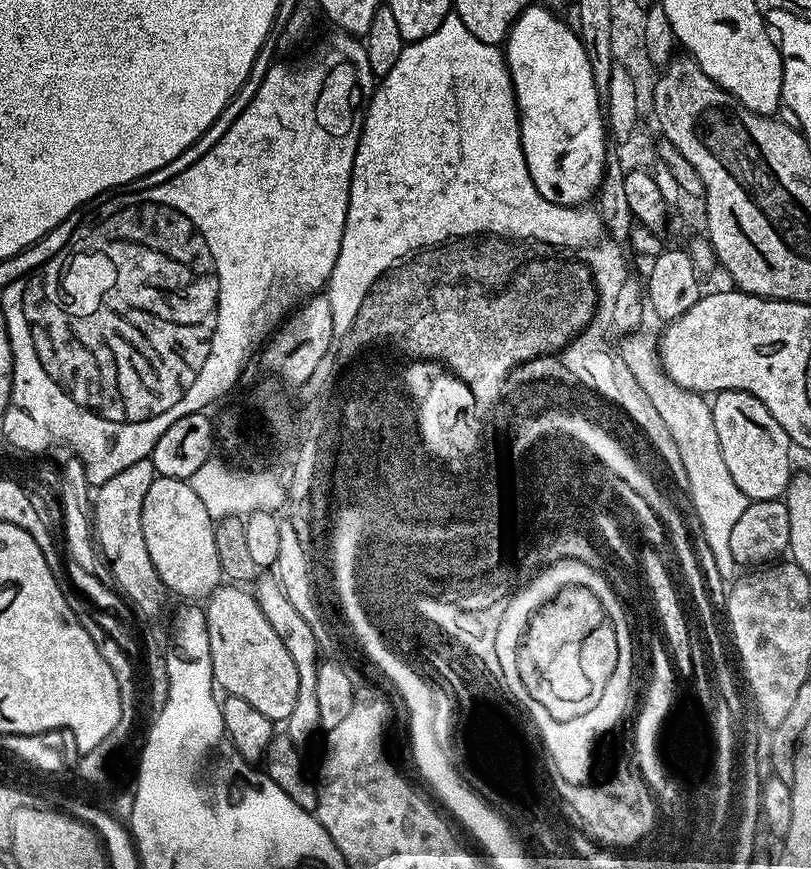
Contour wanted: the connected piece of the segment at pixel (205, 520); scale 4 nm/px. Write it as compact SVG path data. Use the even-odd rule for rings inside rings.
M157 476L146 493L145 501L142 502L141 522L150 562L154 564L154 570L158 572L159 578L169 593L177 592L180 596L186 596L182 598L198 598L194 596L207 598L221 587L222 575L215 546L214 521L206 510L206 506L202 506L198 494L194 494L189 481Z

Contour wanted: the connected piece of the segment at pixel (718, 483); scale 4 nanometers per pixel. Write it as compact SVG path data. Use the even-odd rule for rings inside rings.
M629 335L623 341L624 348L619 349L620 356L626 366L630 366L630 374L638 378L638 386L646 390L650 403L658 409L662 422L666 422L671 436L674 437L678 454L682 454L682 467L686 469L686 491L692 499L691 511L702 526L702 536L706 538L706 546L710 546L710 554L714 554L714 562L721 577L728 578L728 575L732 571L736 572L738 568L730 554L730 534L750 502L746 494L738 490L734 478L730 478L730 470L726 470L722 446L718 446L718 430L714 430L711 403L701 393L691 392L674 383L664 373L664 365L660 363L657 337L642 335Z

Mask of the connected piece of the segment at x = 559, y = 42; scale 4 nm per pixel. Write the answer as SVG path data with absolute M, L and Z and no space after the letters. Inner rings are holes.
M533 2L513 22L502 51L508 62L516 108L520 111L520 129L525 135L524 150L532 164L532 176L534 186L538 186L538 194L562 206L587 205L603 181L606 116L602 111L602 93L595 86L590 58L577 29L572 28L553 9L543 3Z

